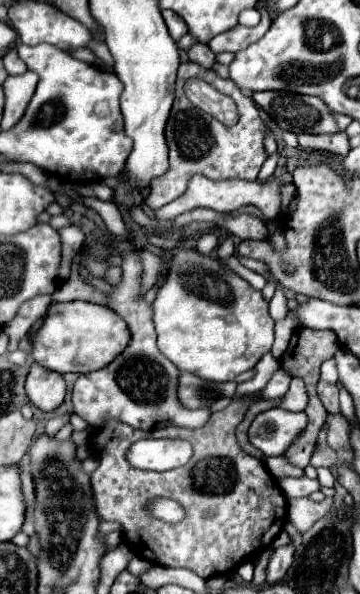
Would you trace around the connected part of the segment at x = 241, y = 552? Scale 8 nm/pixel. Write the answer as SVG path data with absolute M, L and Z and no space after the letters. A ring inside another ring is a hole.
M251 400L247 402L231 402L225 410L213 412L209 422L197 430L187 428L159 428L159 430L135 430L127 424L107 422L93 438L93 454L99 454L99 468L91 474L91 484L95 492L95 506L101 520L119 522L125 532L123 538L131 546L131 550L147 558L159 566L171 568L189 568L201 578L211 578L215 574L227 574L239 566L239 562L253 558L257 552L271 546L275 536L283 530L287 518L287 498L279 490L277 480L267 472L265 464L249 454L245 454L235 442L235 426L243 420L245 410L249 408ZM143 438L183 438L189 440L193 446L193 456L185 466L179 466L169 472L151 472L151 470L137 470L127 460L127 450L135 440ZM163 496L173 498L185 508L185 520L179 526L165 526L157 518L151 518L145 512L149 498Z

